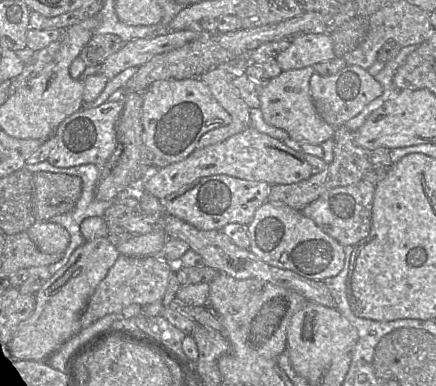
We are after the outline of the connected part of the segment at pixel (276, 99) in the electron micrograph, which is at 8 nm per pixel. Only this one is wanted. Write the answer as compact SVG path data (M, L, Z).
M308 66L301 69L282 71L277 77L271 78L269 83L266 86L263 86L260 93L259 109L261 110L263 119L267 124L286 131L291 140L313 145L321 145L328 139L333 138L335 128L322 119L313 103L310 91L310 79L314 73L314 67Z

